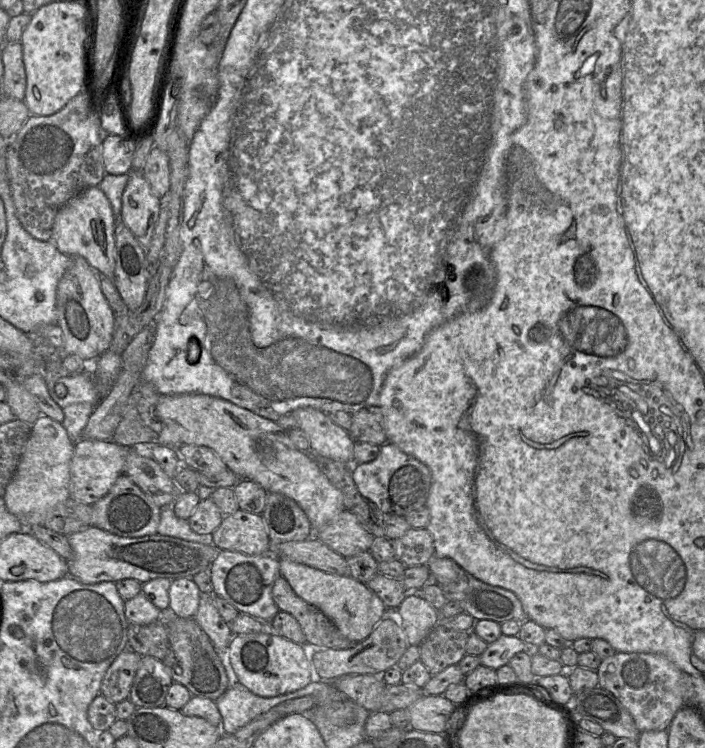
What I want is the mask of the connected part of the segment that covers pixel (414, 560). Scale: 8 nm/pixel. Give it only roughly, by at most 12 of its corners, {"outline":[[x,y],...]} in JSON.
{"outline":[[426,528],[391,541],[406,567],[427,565],[435,552]]}

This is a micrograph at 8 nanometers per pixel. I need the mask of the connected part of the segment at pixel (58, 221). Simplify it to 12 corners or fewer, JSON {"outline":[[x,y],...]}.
{"outline":[[99,186],[56,214],[53,242],[113,280],[115,215]]}

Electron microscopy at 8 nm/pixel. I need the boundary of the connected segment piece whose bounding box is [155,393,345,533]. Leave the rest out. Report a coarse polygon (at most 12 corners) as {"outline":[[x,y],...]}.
{"outline":[[204,394],[161,395],[173,446],[212,449],[314,531],[342,493],[275,421]]}

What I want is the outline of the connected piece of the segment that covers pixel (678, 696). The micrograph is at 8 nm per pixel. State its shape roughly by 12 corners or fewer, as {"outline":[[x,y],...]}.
{"outline":[[616,652],[598,686],[640,732],[667,730],[682,673],[660,654]]}

